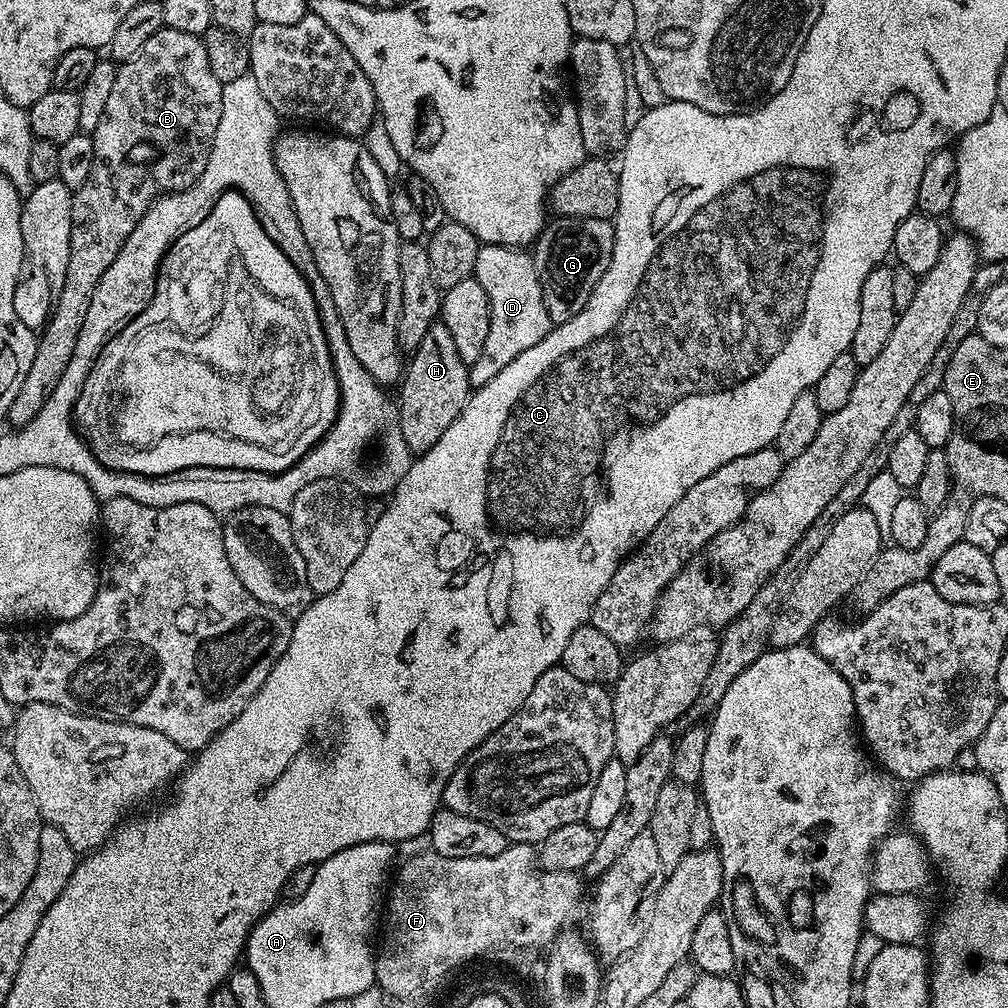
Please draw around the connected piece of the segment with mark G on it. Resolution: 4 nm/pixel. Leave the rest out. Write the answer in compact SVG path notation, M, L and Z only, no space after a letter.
M556 218L536 237L536 273L542 286L542 298L546 302L546 314L550 314L553 325L570 322L570 318L586 306L594 286L598 286L602 274L606 274L606 266L610 266L615 233L616 226L612 220Z

